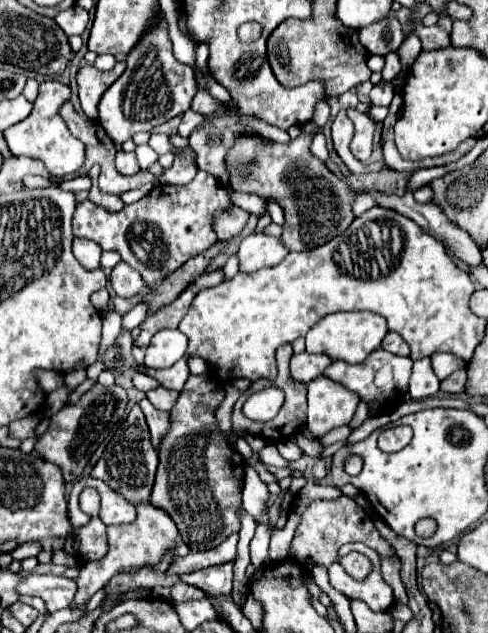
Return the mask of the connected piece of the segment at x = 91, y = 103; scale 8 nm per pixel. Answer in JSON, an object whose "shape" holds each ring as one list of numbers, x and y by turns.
{"shape":[[119,60,111,70,103,72,95,66,83,66,77,72,77,84,79,84,79,100,81,108,87,118,97,120,97,102,105,94,105,90,123,74,125,62]]}

